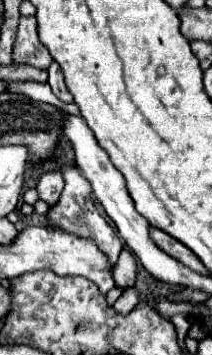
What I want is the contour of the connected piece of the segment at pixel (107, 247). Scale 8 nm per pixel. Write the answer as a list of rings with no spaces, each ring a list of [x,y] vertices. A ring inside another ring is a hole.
[[[65,165],[63,167],[63,179],[65,179],[65,189],[61,193],[61,199],[47,213],[49,225],[67,229],[67,231],[71,231],[71,233],[75,233],[79,237],[91,237],[99,245],[99,249],[109,257],[111,265],[115,265],[123,245],[121,245],[119,237],[115,235],[113,227],[99,215],[99,211],[97,211],[97,207],[95,207],[95,203],[91,199],[91,185],[87,185],[87,179],[79,173],[79,169],[75,165]]]

